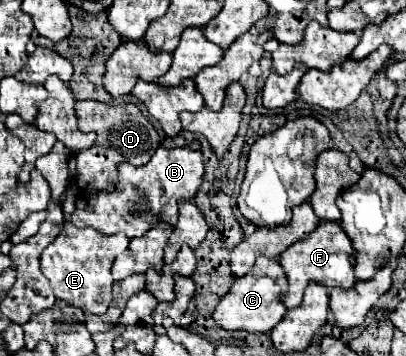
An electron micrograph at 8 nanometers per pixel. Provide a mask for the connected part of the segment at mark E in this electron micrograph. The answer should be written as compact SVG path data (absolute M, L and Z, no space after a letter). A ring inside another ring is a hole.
M65 223L59 237L43 251L41 271L51 281L57 299L75 305L83 311L89 311L93 315L103 315L111 303L111 265L115 257L127 249L127 245L129 239L123 237L123 233L107 237L91 227L77 229L75 225Z

